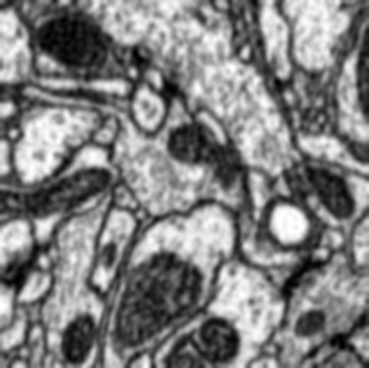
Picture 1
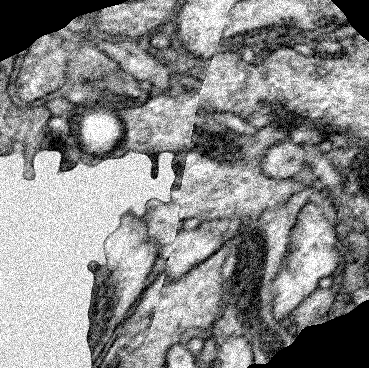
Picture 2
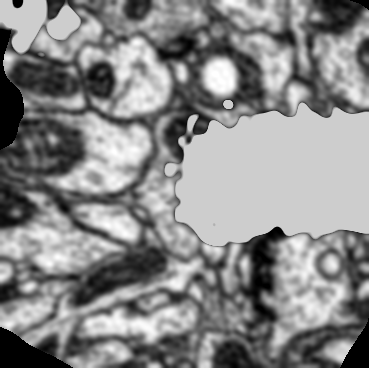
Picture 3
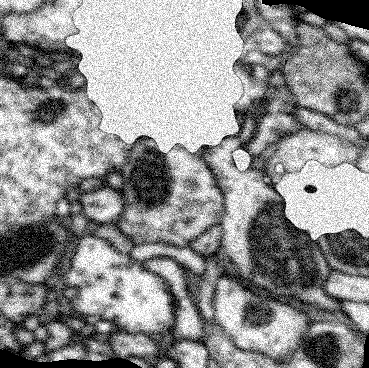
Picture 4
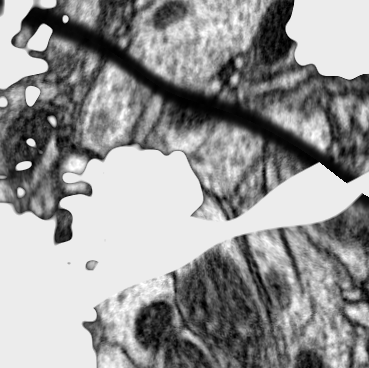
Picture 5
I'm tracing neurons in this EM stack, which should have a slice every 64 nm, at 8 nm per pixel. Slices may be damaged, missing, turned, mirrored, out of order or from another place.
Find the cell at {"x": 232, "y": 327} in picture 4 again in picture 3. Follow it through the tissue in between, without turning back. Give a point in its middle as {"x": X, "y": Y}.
{"x": 113, "y": 222}

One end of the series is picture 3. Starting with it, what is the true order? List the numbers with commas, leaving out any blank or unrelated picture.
3, 2, 1, 5, 4

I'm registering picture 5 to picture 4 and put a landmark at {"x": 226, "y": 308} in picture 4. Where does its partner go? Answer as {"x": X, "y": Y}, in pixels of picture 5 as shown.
{"x": 276, "y": 262}

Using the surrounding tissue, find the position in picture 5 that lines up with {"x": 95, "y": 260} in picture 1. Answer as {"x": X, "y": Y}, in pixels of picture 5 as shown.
{"x": 296, "y": 290}

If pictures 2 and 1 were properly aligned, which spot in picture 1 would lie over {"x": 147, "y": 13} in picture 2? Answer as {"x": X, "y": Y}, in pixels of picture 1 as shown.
{"x": 346, "y": 108}

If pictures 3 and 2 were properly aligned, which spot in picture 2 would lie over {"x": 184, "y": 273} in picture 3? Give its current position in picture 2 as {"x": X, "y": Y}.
{"x": 282, "y": 203}

